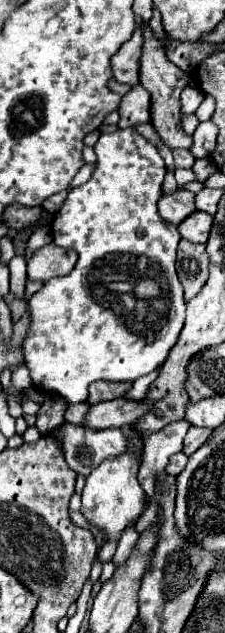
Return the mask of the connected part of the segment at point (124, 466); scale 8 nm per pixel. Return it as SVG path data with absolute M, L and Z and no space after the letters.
M126 453L126 457L114 457L102 461L88 477L82 491L80 513L88 519L90 525L100 529L106 535L106 541L118 541L126 527L132 527L146 509L146 493L142 491L136 475L140 469L140 457Z

